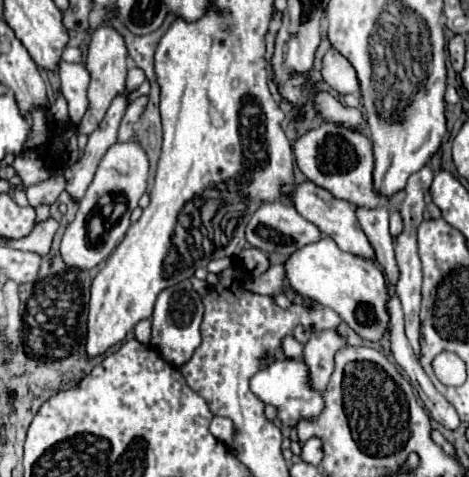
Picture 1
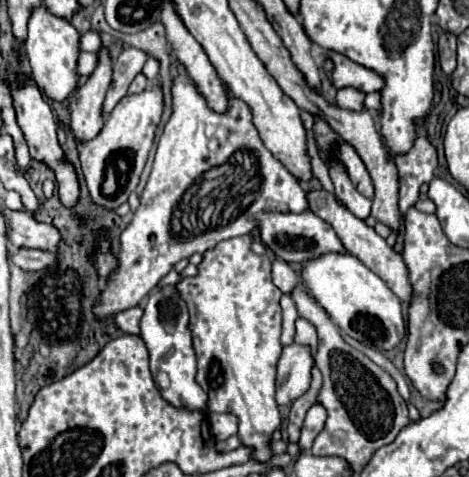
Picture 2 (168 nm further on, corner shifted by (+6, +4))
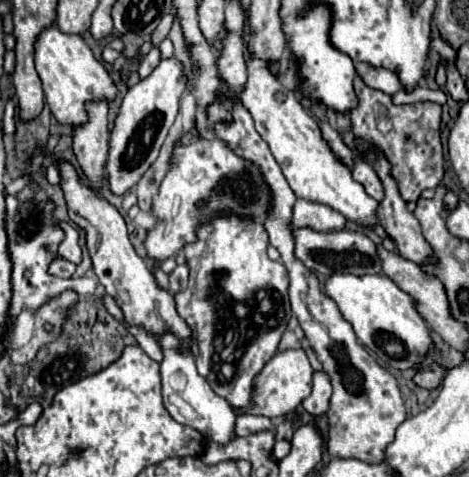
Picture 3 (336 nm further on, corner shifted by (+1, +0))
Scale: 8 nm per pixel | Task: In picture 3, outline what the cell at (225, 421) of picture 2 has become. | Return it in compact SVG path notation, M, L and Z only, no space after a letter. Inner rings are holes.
M243 413L243 415L237 415L237 421L235 421L235 435L237 435L237 437L247 437L247 435L251 435L251 433L265 431L265 429L271 429L271 427L273 427L273 425L271 425L269 417Z

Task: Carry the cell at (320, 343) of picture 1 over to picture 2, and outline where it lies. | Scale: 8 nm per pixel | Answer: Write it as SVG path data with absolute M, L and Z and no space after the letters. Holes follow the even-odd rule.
M292 343L282 349L276 369L276 403L290 405L310 387L310 369L314 365L308 347Z

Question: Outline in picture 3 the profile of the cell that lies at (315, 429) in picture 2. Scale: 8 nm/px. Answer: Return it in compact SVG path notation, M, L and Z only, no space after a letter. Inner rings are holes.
M323 371L321 373L315 373L313 375L313 391L303 401L305 411L311 417L325 415L329 411L329 399L331 399L331 383L329 383L329 377Z

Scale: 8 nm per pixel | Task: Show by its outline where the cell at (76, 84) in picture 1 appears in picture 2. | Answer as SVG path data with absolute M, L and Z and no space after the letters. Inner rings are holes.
M80 53L78 75L90 75L98 65L98 53Z

